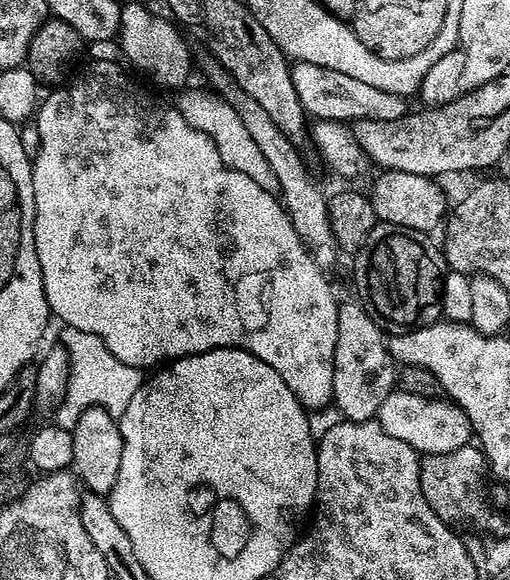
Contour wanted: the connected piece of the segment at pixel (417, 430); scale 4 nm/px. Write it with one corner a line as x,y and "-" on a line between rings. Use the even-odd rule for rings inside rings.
393,391
384,402
382,426
392,437
410,445
421,454
444,454
471,442
473,436
468,414
448,399

